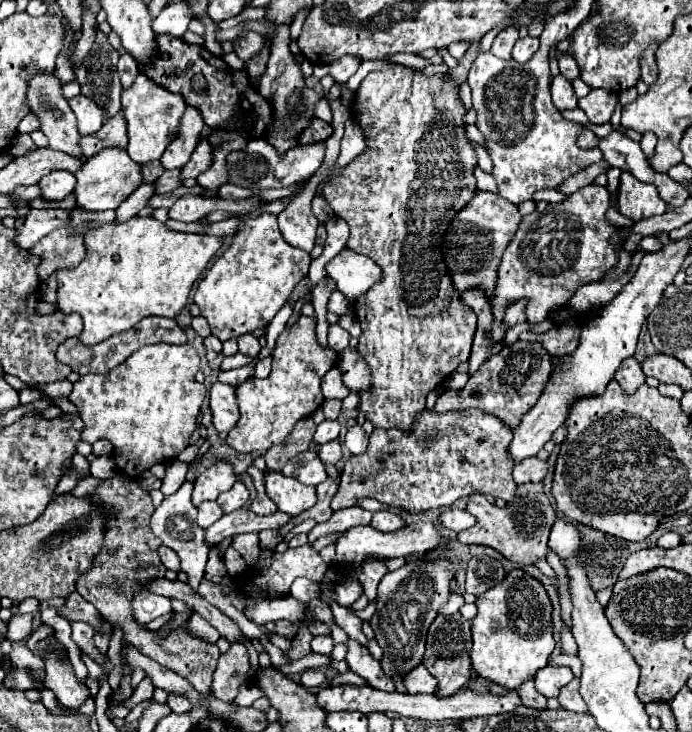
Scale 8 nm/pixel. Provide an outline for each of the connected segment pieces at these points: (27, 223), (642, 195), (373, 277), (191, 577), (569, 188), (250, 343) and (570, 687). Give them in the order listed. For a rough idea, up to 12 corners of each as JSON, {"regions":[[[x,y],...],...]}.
{"regions":[[[32,209],[14,243],[30,249],[50,231],[70,225],[64,209]],[[620,175],[618,211],[632,221],[666,211],[658,189]],[[344,247],[326,265],[338,291],[356,301],[380,279],[370,257]],[[186,481],[154,511],[150,527],[180,557],[198,593],[210,549]],[[606,161],[566,177],[558,191],[572,195],[590,185],[600,173],[608,171]],[[254,335],[238,337],[238,351],[246,357],[260,353],[260,343]],[[578,679],[560,689],[558,701],[568,711],[584,713]]]}

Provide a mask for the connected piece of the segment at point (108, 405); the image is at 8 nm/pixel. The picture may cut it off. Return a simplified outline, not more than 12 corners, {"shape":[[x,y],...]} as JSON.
{"shape":[[188,343],[80,377],[82,441],[132,479],[190,443],[206,387]]}

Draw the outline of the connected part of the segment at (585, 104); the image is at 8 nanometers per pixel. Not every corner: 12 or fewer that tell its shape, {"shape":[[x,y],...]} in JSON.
{"shape":[[592,89],[578,107],[594,125],[608,123],[618,95]]}

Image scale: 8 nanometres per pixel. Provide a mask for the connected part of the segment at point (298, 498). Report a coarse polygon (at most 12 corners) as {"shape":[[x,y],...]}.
{"shape":[[276,471],[266,493],[288,515],[316,503],[316,487]]}

